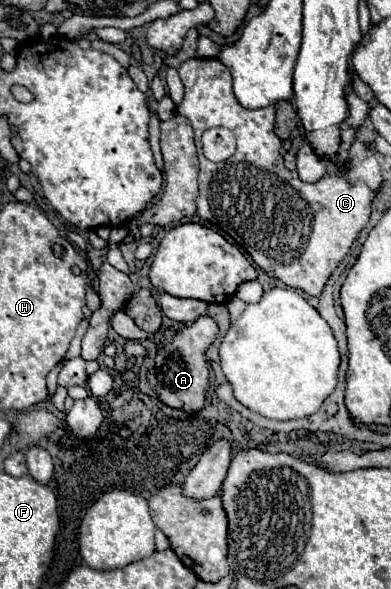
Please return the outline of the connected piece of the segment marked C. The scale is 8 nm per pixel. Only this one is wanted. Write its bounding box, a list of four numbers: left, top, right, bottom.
[178,58,374,298]

